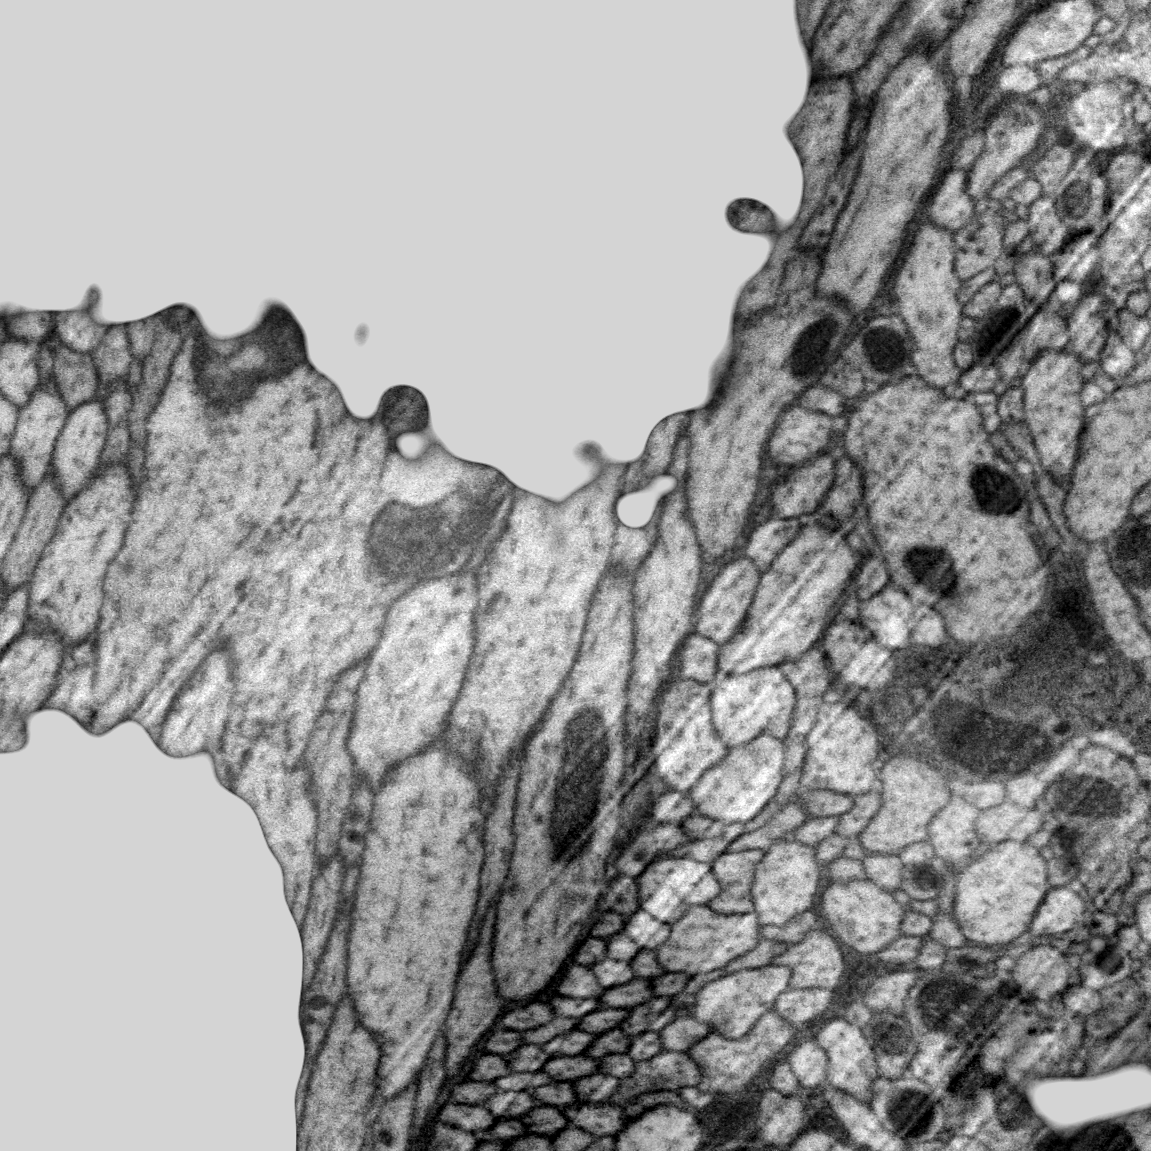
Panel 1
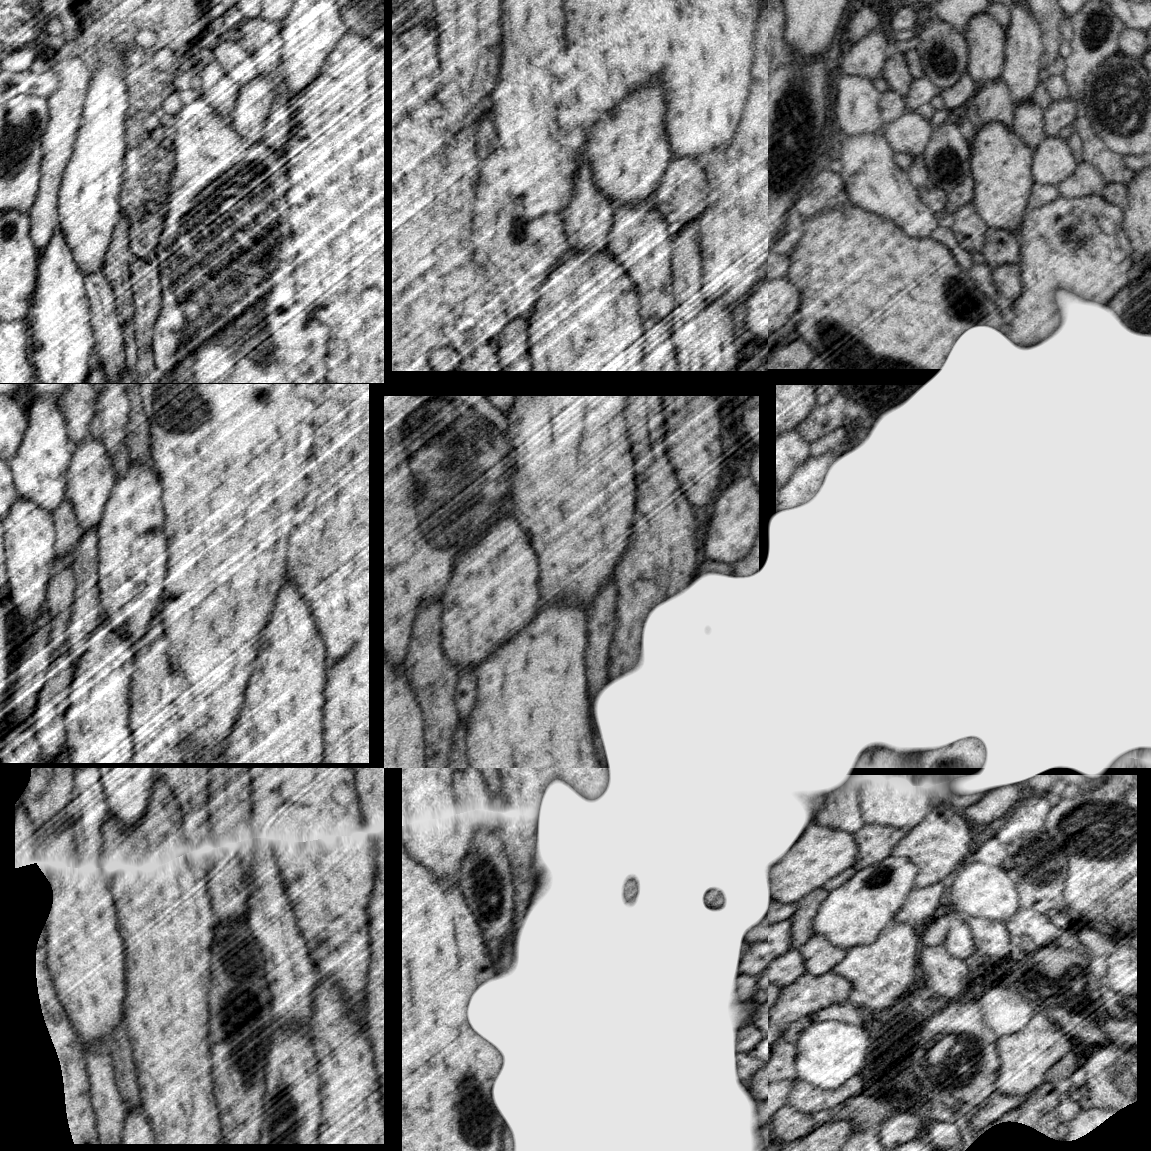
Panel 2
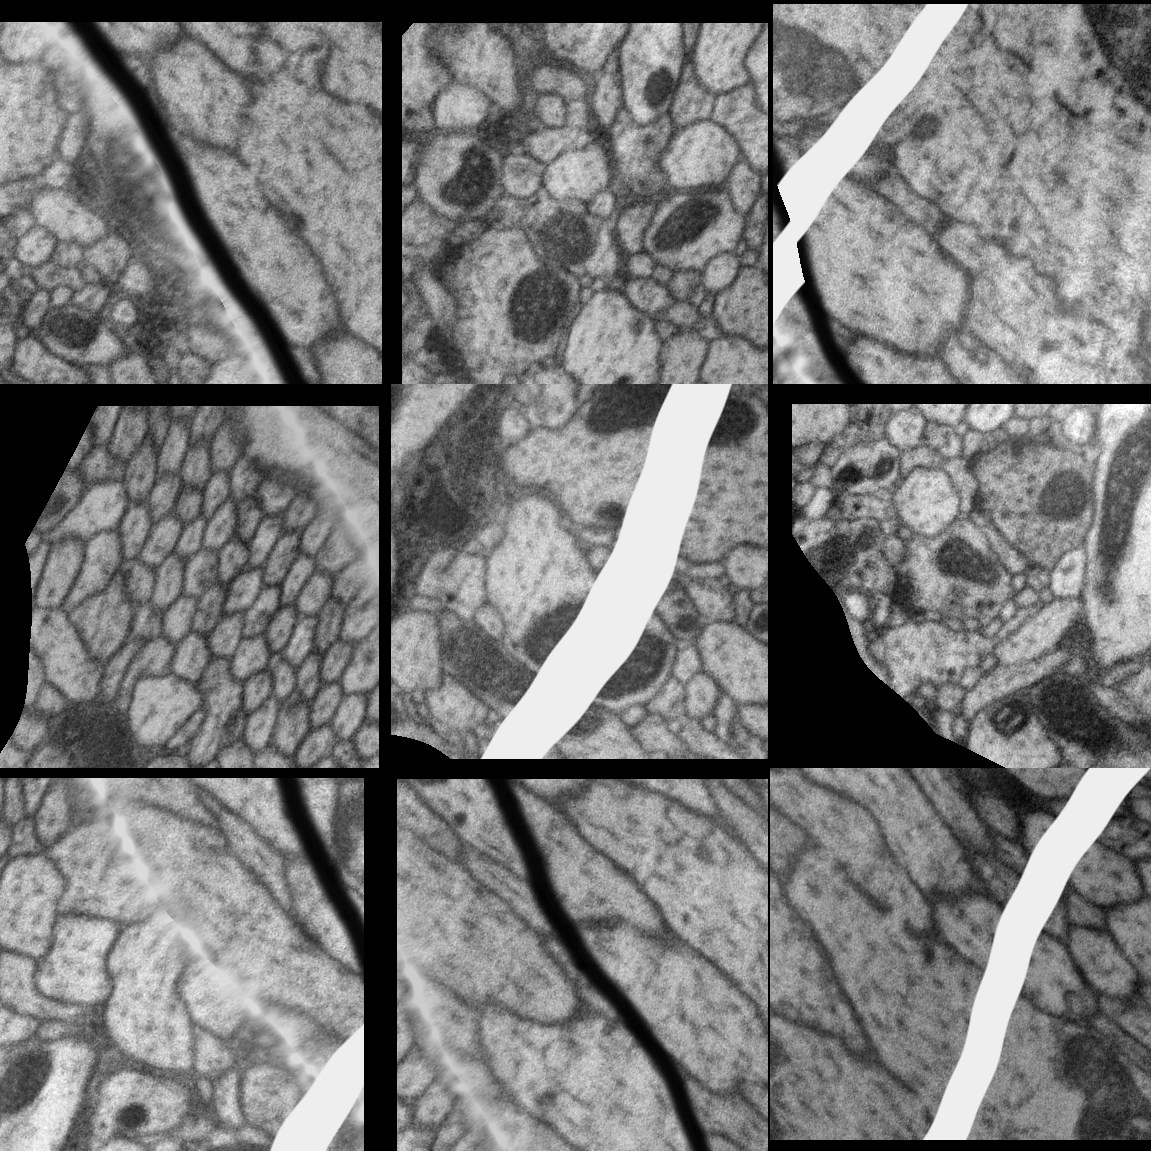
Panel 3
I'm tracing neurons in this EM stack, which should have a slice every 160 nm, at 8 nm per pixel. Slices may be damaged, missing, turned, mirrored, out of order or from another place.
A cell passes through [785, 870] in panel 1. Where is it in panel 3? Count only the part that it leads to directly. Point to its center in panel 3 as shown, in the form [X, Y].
[702, 154]

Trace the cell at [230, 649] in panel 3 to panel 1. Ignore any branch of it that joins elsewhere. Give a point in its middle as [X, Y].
[596, 1119]

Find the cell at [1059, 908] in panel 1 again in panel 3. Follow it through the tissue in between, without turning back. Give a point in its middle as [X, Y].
[987, 411]

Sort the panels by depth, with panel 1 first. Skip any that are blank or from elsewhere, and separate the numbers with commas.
1, 2, 3

